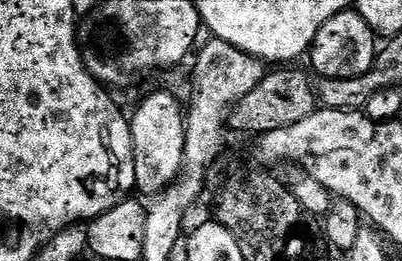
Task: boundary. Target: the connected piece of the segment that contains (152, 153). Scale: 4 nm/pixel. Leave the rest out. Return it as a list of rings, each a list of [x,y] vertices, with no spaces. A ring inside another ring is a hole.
[[[152,93],[140,106],[136,109],[136,114],[131,114],[130,124],[132,126],[132,150],[134,151],[134,171],[136,172],[136,189],[139,192],[152,193],[148,195],[161,194],[168,186],[171,186],[175,182],[176,178],[180,174],[180,170],[184,165],[184,130],[186,128],[186,109],[180,101],[172,93]]]

